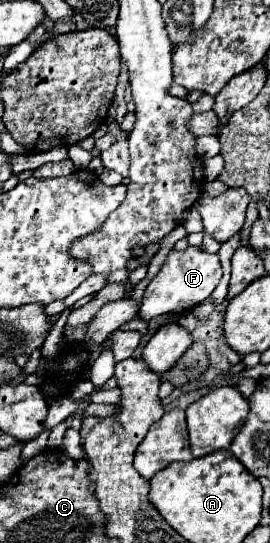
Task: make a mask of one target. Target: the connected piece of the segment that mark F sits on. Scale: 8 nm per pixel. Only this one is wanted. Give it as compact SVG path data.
M188 247L184 251L172 249L158 275L148 283L138 317L142 321L150 321L152 317L158 315L190 311L194 305L200 305L206 297L210 297L210 293L220 283L220 279L222 279L222 267L218 255L210 255L200 247Z

